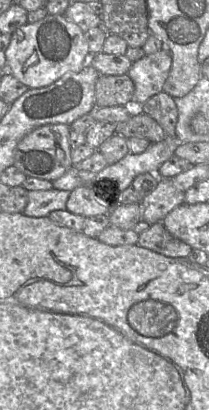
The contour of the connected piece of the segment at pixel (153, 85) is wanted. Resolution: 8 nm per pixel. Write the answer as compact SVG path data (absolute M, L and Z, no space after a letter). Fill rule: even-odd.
M164 48L132 63L127 73L134 83L130 103L132 110L136 110L136 106L140 107L150 97L162 92L171 65L171 56Z

